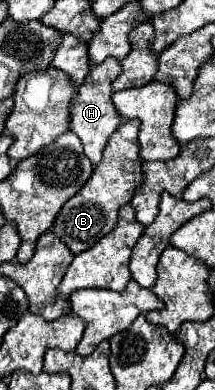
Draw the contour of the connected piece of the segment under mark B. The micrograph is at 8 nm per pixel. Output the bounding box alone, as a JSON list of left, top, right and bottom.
[50,121,140,255]

